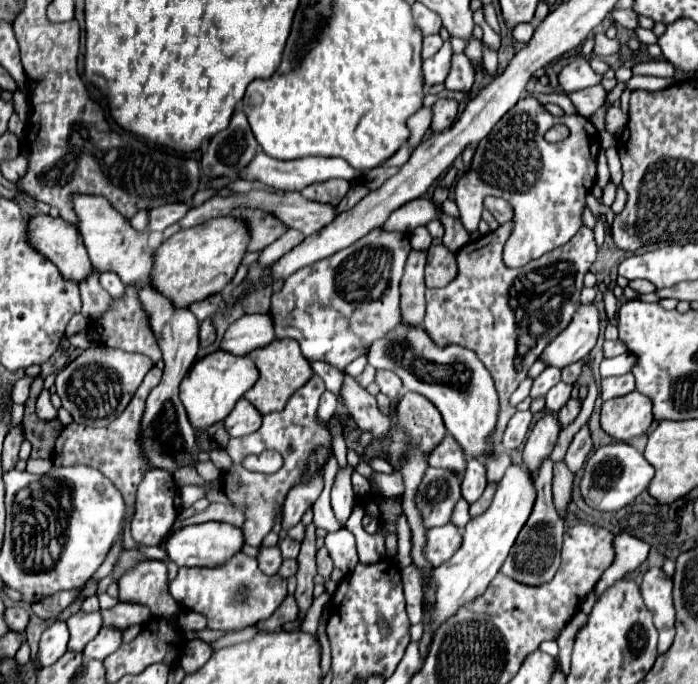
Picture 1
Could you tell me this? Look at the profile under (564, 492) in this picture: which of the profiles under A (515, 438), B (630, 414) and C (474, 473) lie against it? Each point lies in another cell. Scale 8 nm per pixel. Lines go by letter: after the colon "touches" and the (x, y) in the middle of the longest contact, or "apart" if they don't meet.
A: apart
B: apart
C: apart

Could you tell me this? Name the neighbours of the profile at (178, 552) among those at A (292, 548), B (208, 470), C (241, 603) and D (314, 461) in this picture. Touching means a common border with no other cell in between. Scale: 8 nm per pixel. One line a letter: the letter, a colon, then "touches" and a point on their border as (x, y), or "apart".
A: apart
B: apart
C: touches (211, 566)
D: touches (243, 534)

